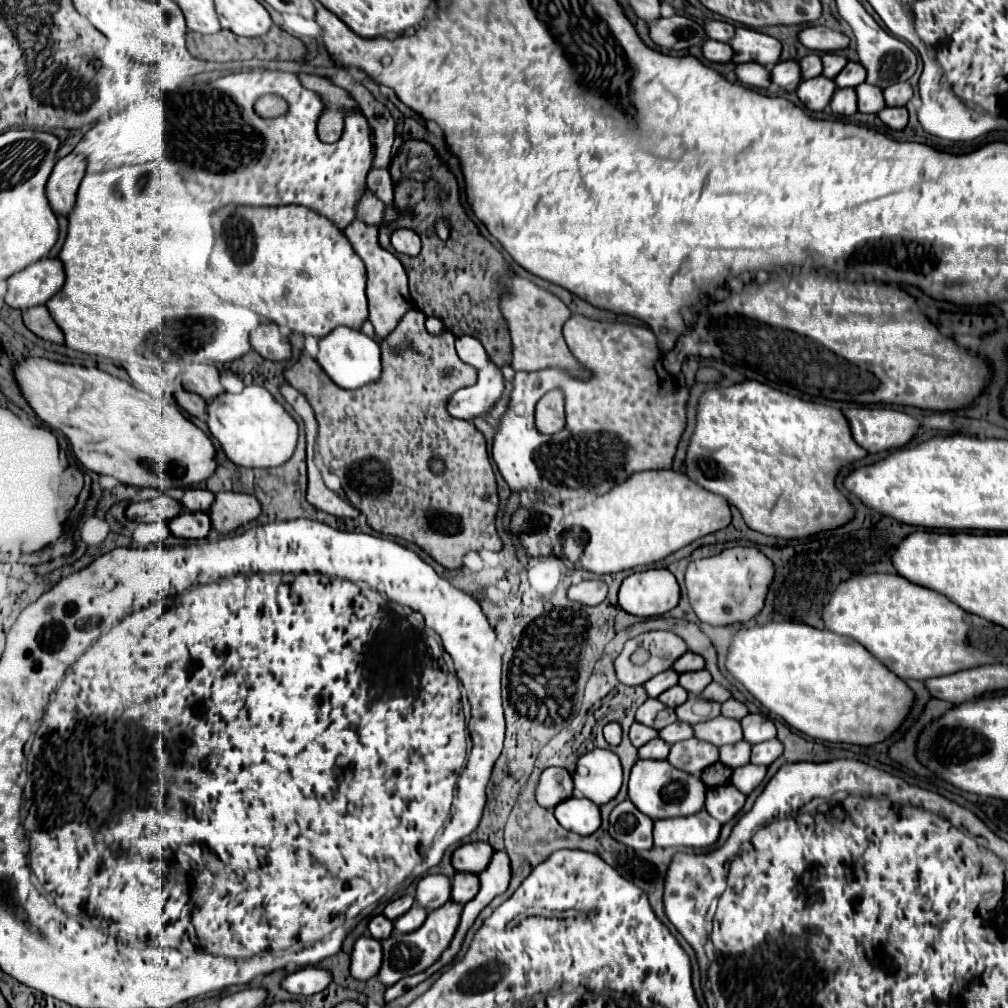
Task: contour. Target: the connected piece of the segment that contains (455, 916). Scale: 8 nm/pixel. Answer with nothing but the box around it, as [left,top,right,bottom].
[378,900,464,986]

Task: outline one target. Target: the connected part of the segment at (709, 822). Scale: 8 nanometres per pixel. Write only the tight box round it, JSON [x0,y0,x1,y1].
[654,810,722,848]

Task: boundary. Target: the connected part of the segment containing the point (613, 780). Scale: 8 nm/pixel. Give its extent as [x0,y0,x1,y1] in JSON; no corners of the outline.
[572,750,622,806]

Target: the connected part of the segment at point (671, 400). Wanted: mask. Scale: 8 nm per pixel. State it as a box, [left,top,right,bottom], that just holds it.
[492,316,690,504]

